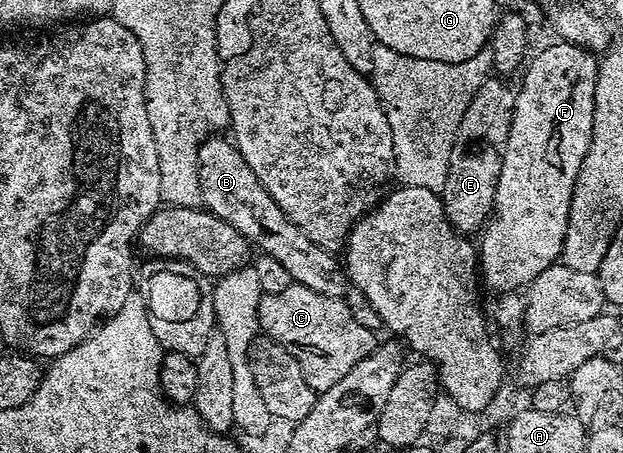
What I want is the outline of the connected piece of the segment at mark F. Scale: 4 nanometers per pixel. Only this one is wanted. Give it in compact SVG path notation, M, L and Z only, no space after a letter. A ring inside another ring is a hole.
M563 40L557 44L540 50L535 57L533 54L521 74L522 86L519 84L516 89L518 98L502 156L500 183L496 183L494 212L480 233L480 277L485 288L487 285L497 295L525 290L538 278L540 271L561 258L570 226L574 184L578 181L592 139L599 58L579 45L569 45Z

